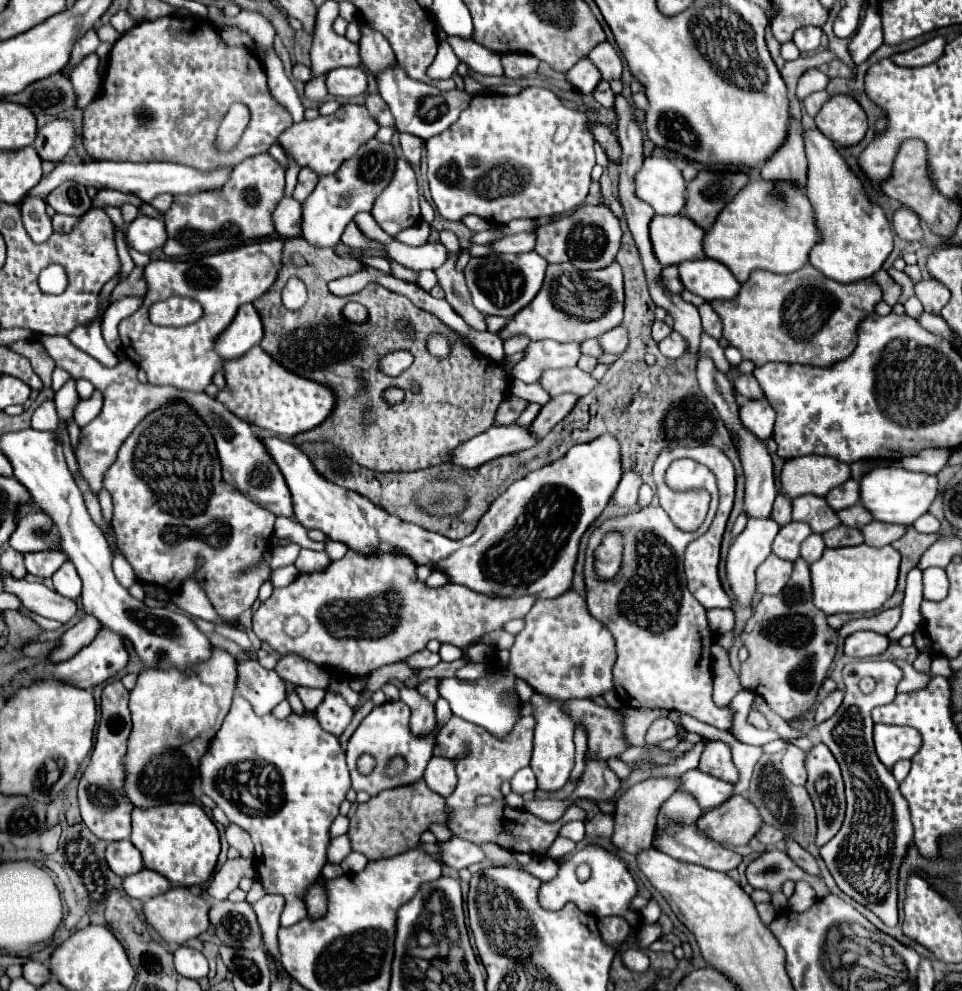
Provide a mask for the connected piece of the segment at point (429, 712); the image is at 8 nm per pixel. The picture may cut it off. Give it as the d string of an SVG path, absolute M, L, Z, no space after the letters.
M391 679L395 687L399 687L400 699L411 707L411 731L417 737L425 737L435 727L435 705L427 701L415 687L407 687L399 679Z

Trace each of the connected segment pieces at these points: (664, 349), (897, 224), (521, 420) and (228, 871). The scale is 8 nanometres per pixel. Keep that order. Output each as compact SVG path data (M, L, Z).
M675 331L669 337L665 337L663 341L659 341L657 345L659 345L659 351L669 359L677 359L677 357L685 355L685 339Z
M899 209L893 215L893 227L895 227L895 233L905 241L921 241L923 239L923 229L919 223L919 217L909 209Z
M529 403L513 423L515 423L515 425L521 425L521 427L529 425L529 423L533 421L533 417L539 413L539 409L541 409L541 405L537 405L537 403Z
M229 859L211 879L209 887L207 887L207 893L213 897L213 899L227 899L227 895L239 887L239 879L243 875L251 875L251 869L253 865L245 859Z

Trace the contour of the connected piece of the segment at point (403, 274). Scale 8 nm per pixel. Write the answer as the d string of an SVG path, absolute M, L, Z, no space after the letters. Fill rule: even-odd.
M390 261L392 275L403 281L407 281L409 283L415 283L418 278L418 271L409 269L396 261Z

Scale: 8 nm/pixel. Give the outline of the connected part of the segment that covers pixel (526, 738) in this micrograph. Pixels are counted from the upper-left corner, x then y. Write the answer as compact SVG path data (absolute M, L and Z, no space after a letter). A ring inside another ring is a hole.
M451 717L449 723L439 731L437 743L433 753L443 755L443 757L459 757L459 767L465 767L467 773L457 773L459 783L455 791L445 799L447 805L447 829L453 831L453 835L473 841L475 845L483 843L495 843L511 853L527 853L533 857L543 857L549 847L553 845L559 829L573 819L585 819L585 811L577 805L569 807L567 813L555 821L547 823L535 817L533 813L525 809L513 809L507 805L503 793L501 793L501 783L511 781L511 777L529 765L531 753L533 753L533 727L535 721L533 717L523 717L519 725L507 735L507 739L495 739L493 735L485 733L485 729L475 727L473 723L467 723L459 717ZM465 747L469 747L469 753L465 753ZM477 795L491 795L493 803L487 807L477 807L475 799Z

